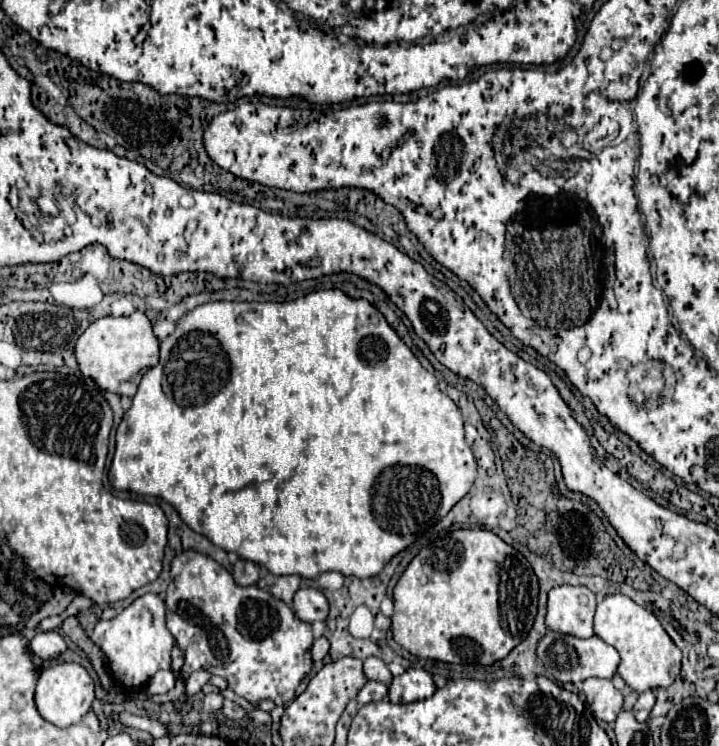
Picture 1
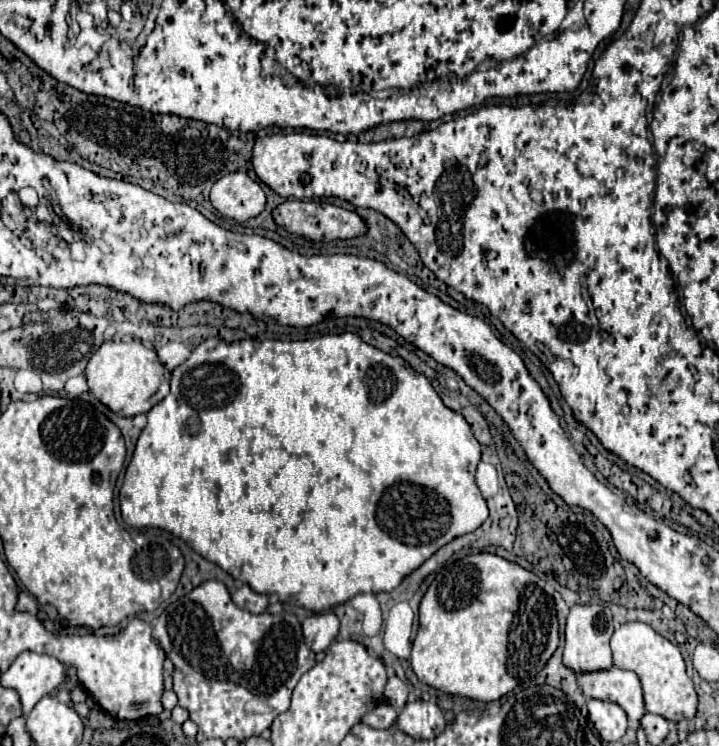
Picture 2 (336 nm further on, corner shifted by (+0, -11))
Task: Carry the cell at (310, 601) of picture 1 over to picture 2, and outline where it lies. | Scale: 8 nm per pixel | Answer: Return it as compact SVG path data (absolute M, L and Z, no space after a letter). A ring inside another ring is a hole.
M324 611L324 613L312 613L302 621L302 631L304 631L304 639L306 645L314 651L326 651L328 645L332 643L332 639L338 633L338 617L332 611Z

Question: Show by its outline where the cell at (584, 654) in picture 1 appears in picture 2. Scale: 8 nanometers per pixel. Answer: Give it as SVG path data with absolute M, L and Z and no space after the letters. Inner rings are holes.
M612 665L602 671L578 673L576 681L586 697L618 703L628 713L628 719L632 721L640 719L646 713L642 687L634 671L624 671Z

